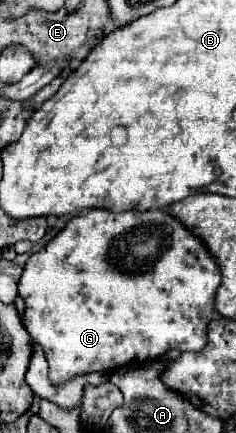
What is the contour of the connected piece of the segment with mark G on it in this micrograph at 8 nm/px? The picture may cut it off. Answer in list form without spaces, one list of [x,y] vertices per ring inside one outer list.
[[[93,208],[71,218],[43,250],[31,254],[19,280],[19,296],[25,300],[23,324],[41,344],[49,362],[49,380],[63,384],[91,372],[147,364],[169,350],[201,352],[207,344],[207,326],[215,314],[219,286],[217,258],[167,210],[111,212]]]

